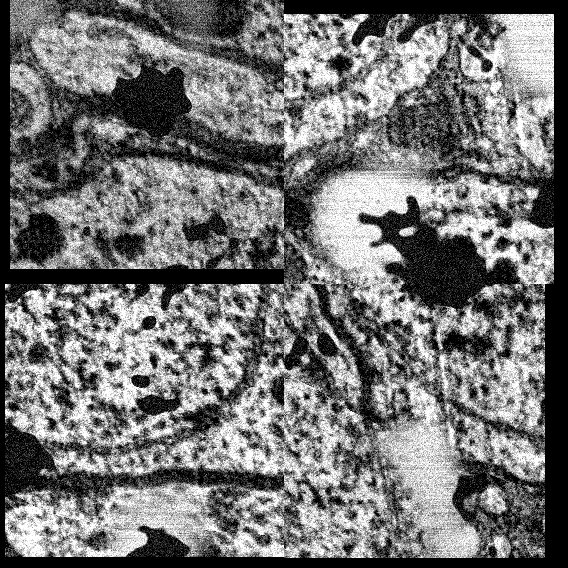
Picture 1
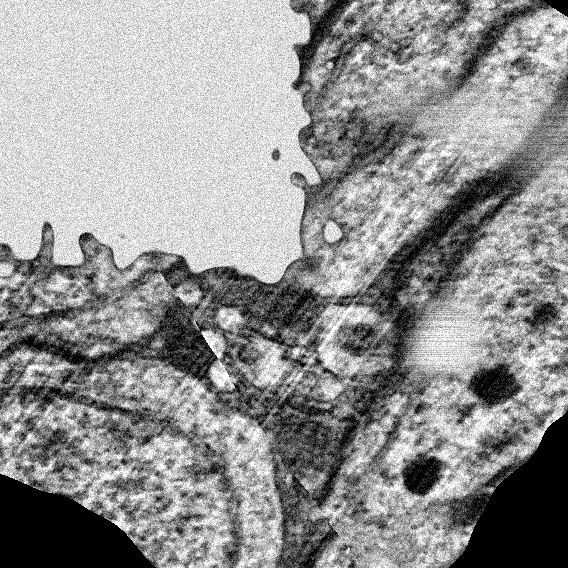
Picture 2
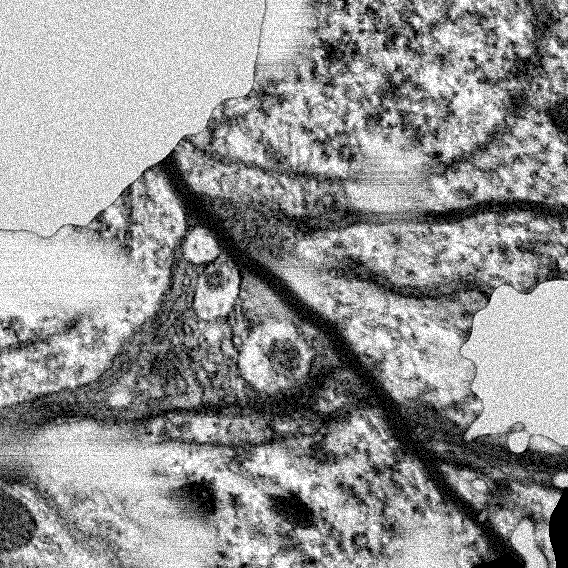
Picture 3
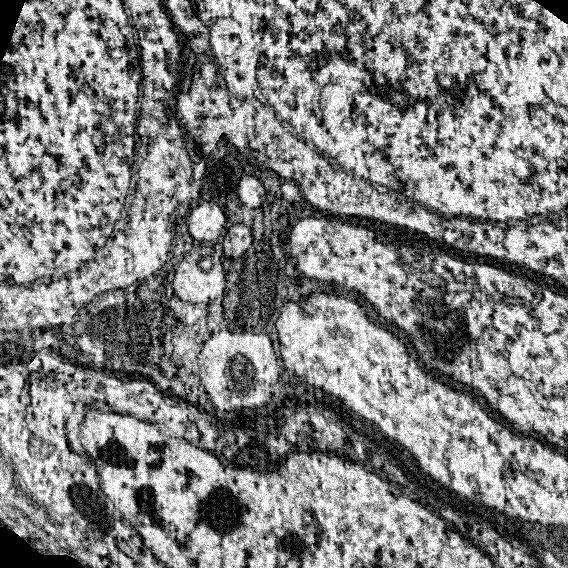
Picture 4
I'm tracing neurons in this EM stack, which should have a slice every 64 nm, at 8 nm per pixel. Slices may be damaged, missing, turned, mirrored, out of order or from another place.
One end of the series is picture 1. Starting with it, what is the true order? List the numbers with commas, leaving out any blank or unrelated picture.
1, 4, 2, 3

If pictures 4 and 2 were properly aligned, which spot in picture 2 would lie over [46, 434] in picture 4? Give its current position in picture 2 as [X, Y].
[388, 542]

